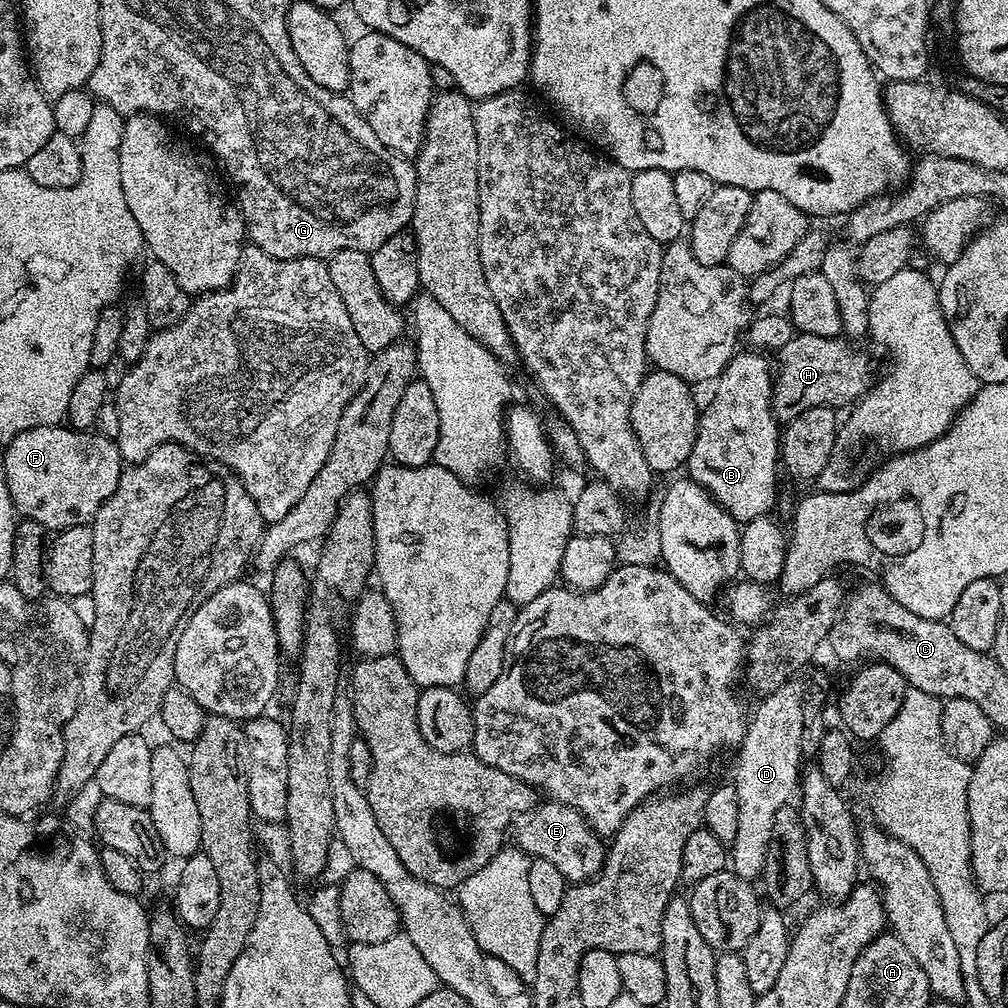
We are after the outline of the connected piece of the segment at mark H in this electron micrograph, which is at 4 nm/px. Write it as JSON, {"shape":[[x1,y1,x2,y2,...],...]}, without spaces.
{"shape":[[805,332,794,334,775,356,772,413,780,422,792,420,802,414,802,410,823,404,843,410,847,404,855,405,874,383,874,372,872,376,872,364,867,354,860,346,840,336,819,336]]}

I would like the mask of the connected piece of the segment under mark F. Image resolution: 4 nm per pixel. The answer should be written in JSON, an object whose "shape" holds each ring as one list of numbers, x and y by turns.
{"shape":[[51,424,50,426,38,426,30,430,22,430,22,434,18,434,13,440,7,441,5,448,8,449,4,452,2,467,6,470,6,486,10,490,12,504,23,519,38,522,46,530,59,530,69,528,70,526,78,526,79,524,88,524,96,517,98,509,108,501,110,494,114,494,114,490,120,481,122,471,120,448,116,445,115,440,101,436,100,433,95,430,77,430,71,426,57,426,55,424]]}

